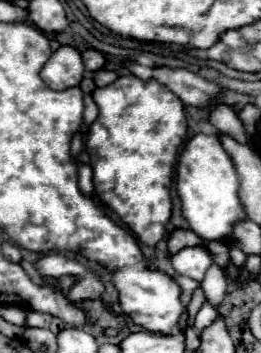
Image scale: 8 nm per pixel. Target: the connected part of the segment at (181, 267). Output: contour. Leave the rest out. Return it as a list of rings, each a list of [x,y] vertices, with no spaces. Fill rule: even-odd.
[[[206,246],[182,248],[176,256],[170,258],[170,262],[178,274],[184,274],[184,276],[194,278],[198,282],[202,282],[206,270],[214,264]]]

